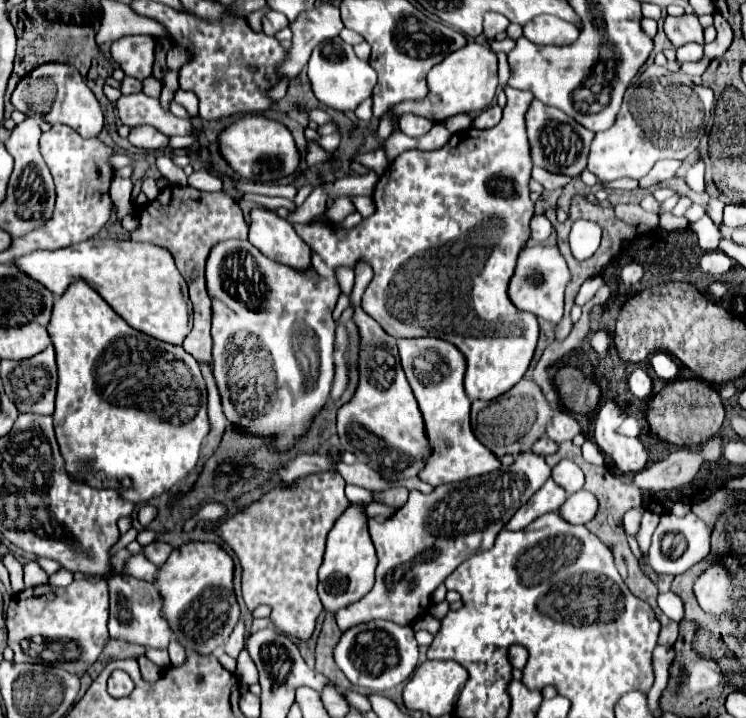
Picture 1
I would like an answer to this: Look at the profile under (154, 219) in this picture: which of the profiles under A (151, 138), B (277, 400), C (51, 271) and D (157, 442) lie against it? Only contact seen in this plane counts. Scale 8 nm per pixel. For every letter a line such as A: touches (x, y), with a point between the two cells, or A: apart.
A: apart
B: touches (210, 321)
C: touches (180, 273)
D: touches (190, 354)

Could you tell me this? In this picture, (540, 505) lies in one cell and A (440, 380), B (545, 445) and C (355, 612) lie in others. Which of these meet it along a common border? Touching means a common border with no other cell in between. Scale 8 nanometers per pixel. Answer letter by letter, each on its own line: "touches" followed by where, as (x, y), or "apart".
A: apart
B: apart
C: touches (525, 503)

